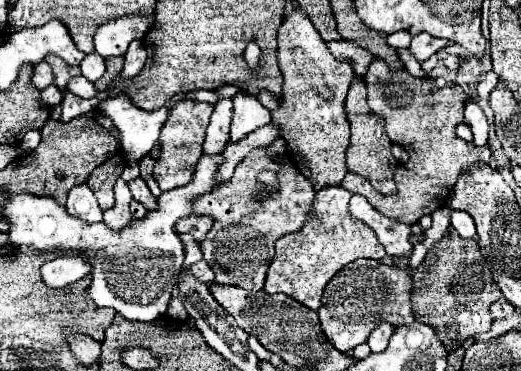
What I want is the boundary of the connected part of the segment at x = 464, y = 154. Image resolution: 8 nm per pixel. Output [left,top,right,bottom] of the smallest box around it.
[342,59,492,225]

